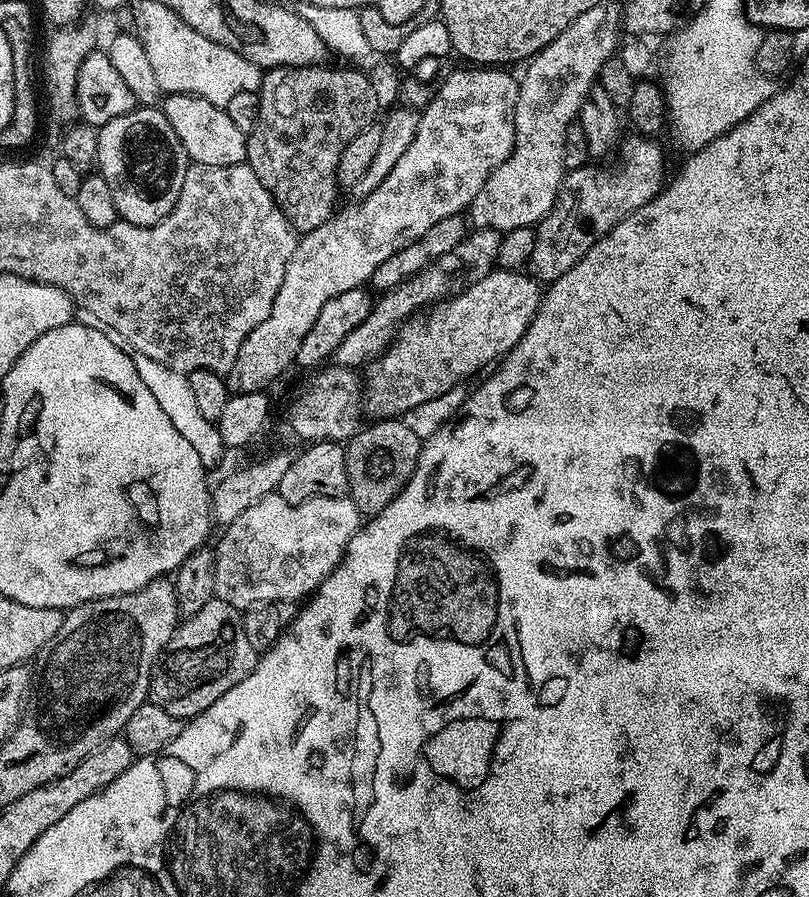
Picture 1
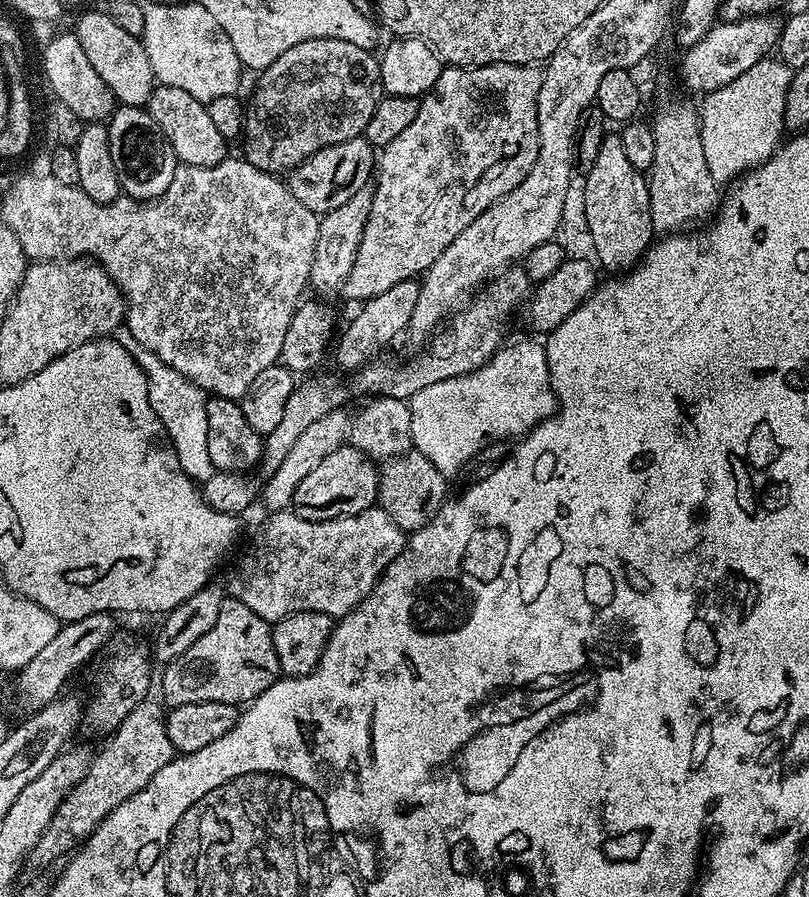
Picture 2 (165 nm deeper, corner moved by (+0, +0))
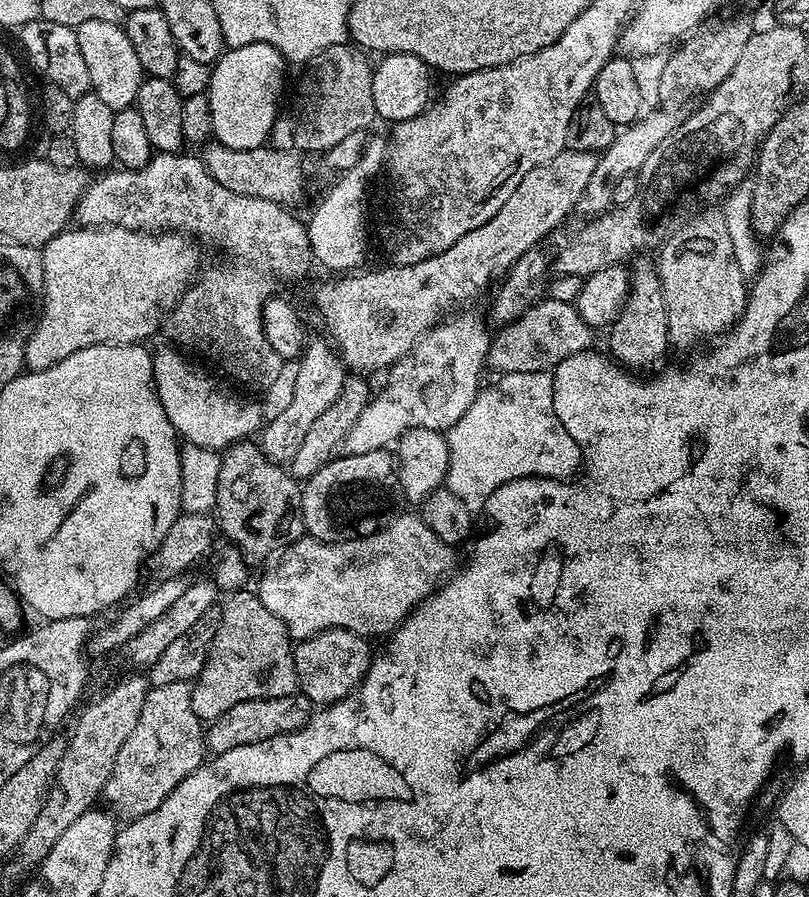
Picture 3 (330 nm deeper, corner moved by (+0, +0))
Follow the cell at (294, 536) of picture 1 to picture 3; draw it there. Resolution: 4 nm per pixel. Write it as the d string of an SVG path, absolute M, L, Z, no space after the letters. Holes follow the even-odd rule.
M419 515L400 516L397 520L390 521L385 528L378 528L355 538L345 538L337 544L323 544L321 540L311 538L291 541L283 549L279 557L281 560L277 559L268 566L273 568L263 569L264 577L260 580L260 588L258 587L262 606L266 606L274 618L283 622L293 641L317 636L331 628L345 628L365 638L387 637L400 627L400 623L426 597L445 583L446 578L453 575L457 563L456 556L452 553L455 552L453 545L444 544L442 538L438 538L438 534L434 534L431 526Z

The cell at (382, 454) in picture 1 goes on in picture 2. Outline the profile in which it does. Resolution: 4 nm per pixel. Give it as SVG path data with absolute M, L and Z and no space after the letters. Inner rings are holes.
M409 450L402 456L383 461L376 495L378 506L406 534L426 526L438 514L449 495L449 481L420 452Z

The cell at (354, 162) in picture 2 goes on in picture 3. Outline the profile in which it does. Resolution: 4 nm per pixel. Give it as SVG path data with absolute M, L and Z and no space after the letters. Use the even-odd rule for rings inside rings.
M209 142L203 145L202 159L206 170L216 182L222 182L226 190L234 190L234 194L242 194L250 198L266 198L266 202L274 202L285 206L293 206L300 200L304 192L304 168L300 165L301 157L295 152L283 152L280 148L265 146L254 150L234 150L225 144Z

